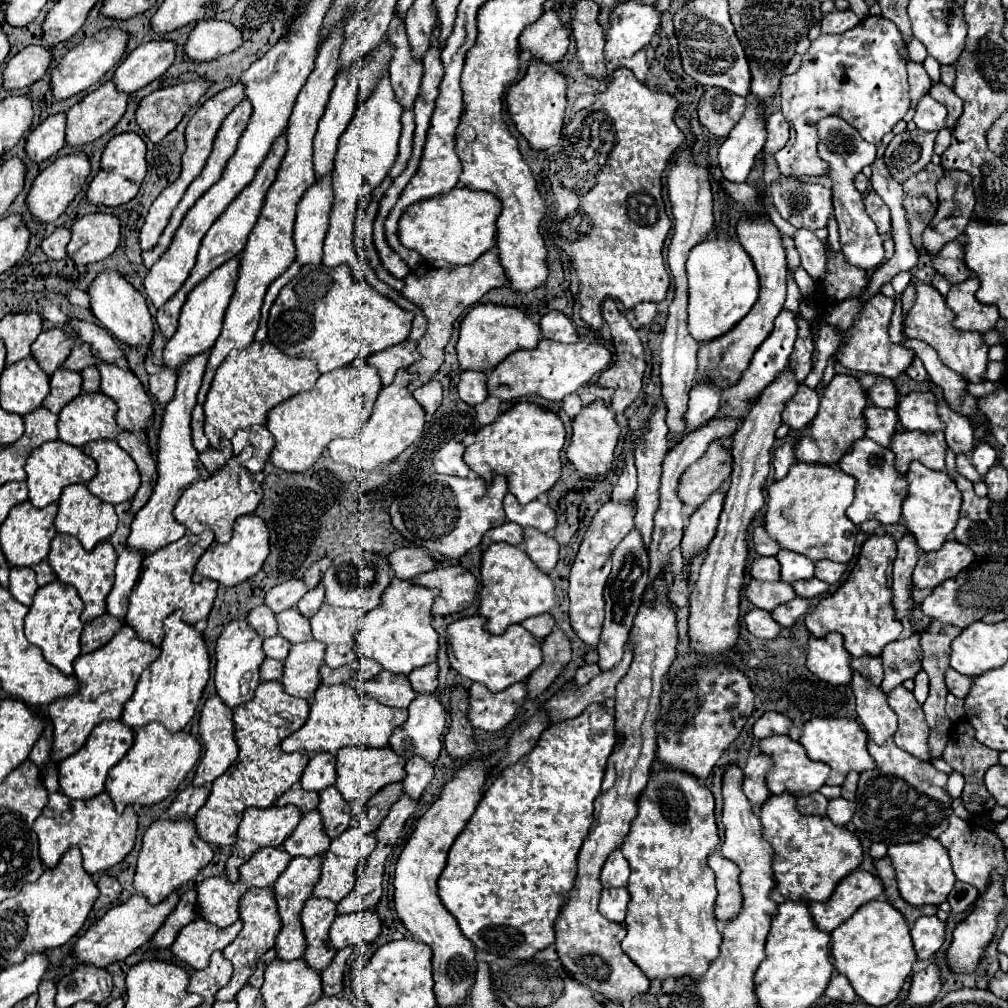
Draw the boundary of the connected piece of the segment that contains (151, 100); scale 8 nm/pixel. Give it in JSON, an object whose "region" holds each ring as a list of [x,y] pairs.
{"region":[[[199,79],[149,93],[139,101],[139,107],[135,111],[137,125],[149,137],[149,141],[159,143],[179,125],[185,115],[185,109],[197,105],[199,97],[207,91],[207,87],[209,83],[205,79]]]}

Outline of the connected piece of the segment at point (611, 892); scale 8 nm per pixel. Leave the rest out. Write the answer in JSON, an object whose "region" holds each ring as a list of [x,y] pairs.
{"region":[[[613,887],[613,889],[603,889],[601,899],[599,899],[599,913],[615,923],[625,921],[627,913],[627,903],[629,903],[629,893],[623,887]]]}

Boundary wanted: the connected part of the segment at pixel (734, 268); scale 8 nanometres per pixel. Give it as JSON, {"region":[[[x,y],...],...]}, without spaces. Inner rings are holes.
{"region":[[[711,239],[693,247],[687,259],[689,275],[689,333],[697,343],[709,343],[733,329],[755,305],[759,279],[747,253],[735,239]]]}

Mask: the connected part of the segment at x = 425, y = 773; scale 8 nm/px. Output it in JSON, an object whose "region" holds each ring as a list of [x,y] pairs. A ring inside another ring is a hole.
{"region":[[[409,759],[405,763],[405,779],[403,779],[403,793],[411,799],[419,799],[427,783],[433,779],[433,763],[425,763],[423,759]]]}

